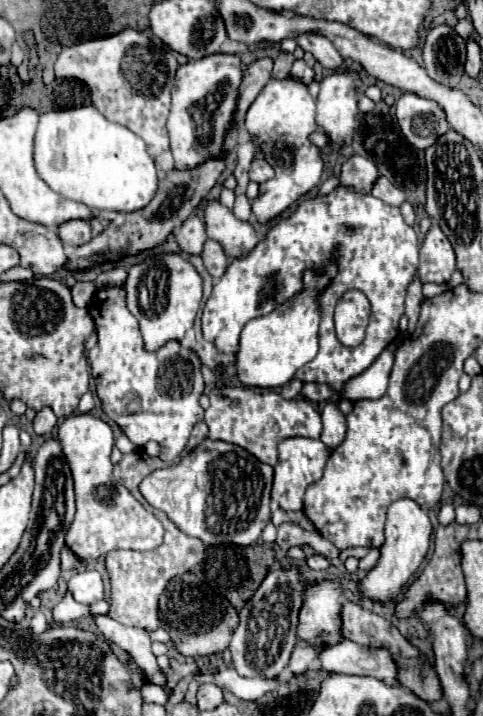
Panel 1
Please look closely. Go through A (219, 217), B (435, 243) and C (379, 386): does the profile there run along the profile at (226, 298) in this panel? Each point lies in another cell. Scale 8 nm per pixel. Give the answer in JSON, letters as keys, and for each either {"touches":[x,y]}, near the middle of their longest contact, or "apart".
{"A":{"touches":[247,253]},"B":{"touches":[418,255]},"C":{"touches":[367,367]}}

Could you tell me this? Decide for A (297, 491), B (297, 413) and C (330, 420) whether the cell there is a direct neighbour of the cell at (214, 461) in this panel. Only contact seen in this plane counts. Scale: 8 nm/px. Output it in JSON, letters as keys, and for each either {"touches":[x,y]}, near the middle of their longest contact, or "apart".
{"A":{"touches":[272,486]},"B":{"touches":[243,448]},"C":"apart"}

